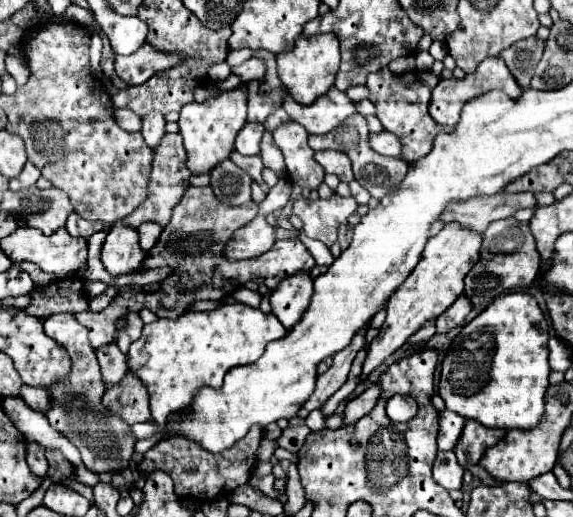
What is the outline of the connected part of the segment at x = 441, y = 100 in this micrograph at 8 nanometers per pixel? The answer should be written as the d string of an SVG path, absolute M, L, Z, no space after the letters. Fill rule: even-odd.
M489 57L489 59L485 59L473 73L469 73L469 75L463 77L463 79L455 79L455 77L451 77L451 79L441 79L439 85L433 89L429 113L431 113L431 117L433 117L437 123L441 123L441 125L457 125L463 105L465 105L469 99L473 99L473 97L477 97L477 95L483 95L483 93L487 93L487 91L493 91L493 89L501 89L501 91L505 91L505 93L507 93L509 97L513 97L513 99L521 97L521 93L523 93L523 89L519 87L519 83L515 81L515 77L511 75L511 71L507 69L507 65L505 65L505 61L503 61L501 57Z

